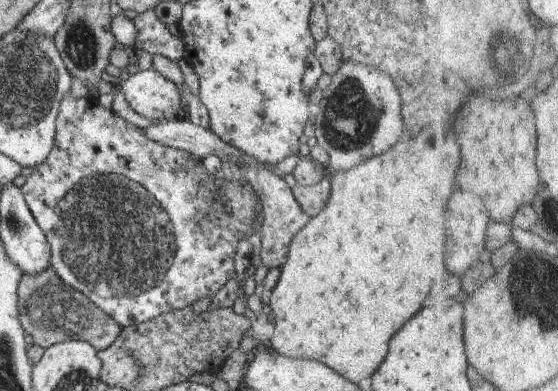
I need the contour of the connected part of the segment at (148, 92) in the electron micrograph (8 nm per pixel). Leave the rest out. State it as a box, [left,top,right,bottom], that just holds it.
[118,67,185,120]

